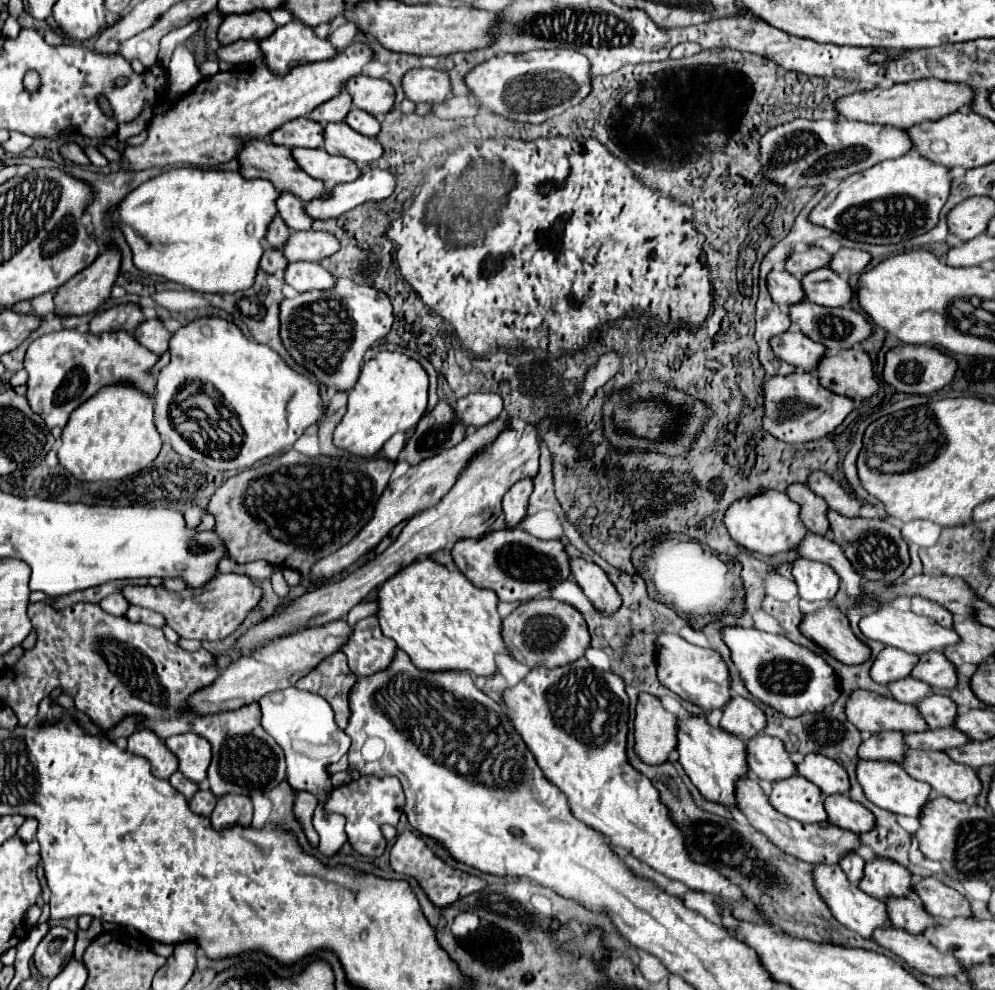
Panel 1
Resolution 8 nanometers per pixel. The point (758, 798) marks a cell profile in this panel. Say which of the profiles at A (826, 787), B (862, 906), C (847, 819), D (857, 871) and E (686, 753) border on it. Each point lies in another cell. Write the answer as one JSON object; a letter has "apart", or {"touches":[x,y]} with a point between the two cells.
{"A":"apart","B":{"touches":[825,864]},"C":{"touches":[843,828]},"D":{"touches":[847,855]},"E":{"touches":[736,789]}}

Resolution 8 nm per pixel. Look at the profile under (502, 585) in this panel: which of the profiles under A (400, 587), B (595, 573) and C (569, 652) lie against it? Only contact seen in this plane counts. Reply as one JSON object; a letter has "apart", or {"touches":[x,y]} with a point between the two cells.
{"A":{"touches":[478,586]},"B":{"touches":[570,568]},"C":{"touches":[529,599]}}

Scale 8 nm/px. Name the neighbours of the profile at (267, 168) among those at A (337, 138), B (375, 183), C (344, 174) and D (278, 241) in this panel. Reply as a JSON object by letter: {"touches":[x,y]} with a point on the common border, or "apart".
{"A":"apart","B":{"touches":[319,199]},"C":{"touches":[307,172]},"D":"apart"}

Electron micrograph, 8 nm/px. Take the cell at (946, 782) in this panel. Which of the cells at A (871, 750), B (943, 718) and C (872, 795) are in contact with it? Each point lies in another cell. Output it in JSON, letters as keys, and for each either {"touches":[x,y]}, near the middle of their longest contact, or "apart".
{"A":{"touches":[904,756]},"B":"apart","C":{"touches":[916,778]}}

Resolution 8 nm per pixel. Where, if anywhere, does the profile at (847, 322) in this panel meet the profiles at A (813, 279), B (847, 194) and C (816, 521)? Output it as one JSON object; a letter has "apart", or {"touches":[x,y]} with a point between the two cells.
{"A":{"touches":[823,305]},"B":"apart","C":"apart"}

